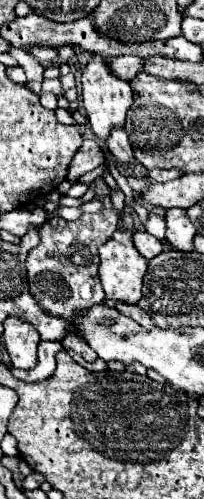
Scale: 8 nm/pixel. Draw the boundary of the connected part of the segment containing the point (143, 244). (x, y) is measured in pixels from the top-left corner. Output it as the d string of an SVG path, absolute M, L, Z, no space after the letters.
M136 231L132 235L132 241L134 241L134 247L140 251L140 255L146 257L148 261L164 251L162 243L156 237L152 237L150 233L146 233L146 231Z

